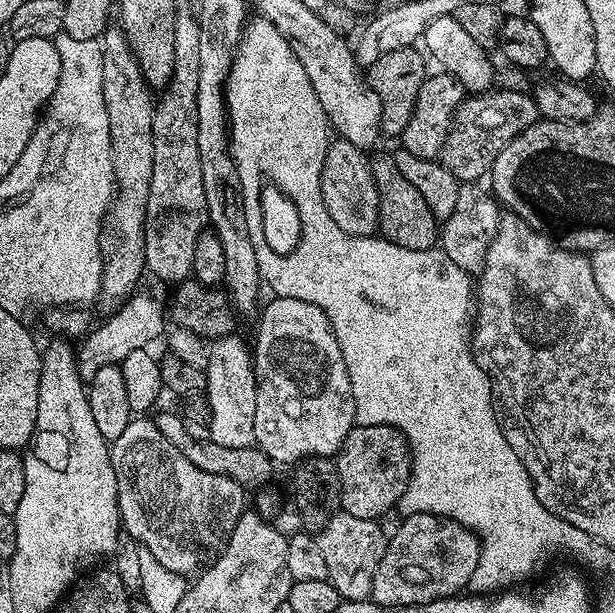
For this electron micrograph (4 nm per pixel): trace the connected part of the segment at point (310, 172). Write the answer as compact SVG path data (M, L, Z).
M258 16L257 21L250 20L241 35L241 44L237 46L237 56L225 83L225 103L229 110L231 126L231 148L233 162L239 171L239 183L243 195L243 207L247 215L247 231L251 231L251 243L255 246L255 263L259 263L262 282L270 294L287 299L303 299L303 303L315 303L327 315L333 328L335 339L339 343L339 351L343 351L343 359L347 363L347 375L351 379L351 391L355 399L355 418L367 425L390 425L398 429L409 445L409 482L399 502L402 514L430 513L440 517L449 517L478 537L481 550L479 561L475 567L475 575L471 575L468 588L477 595L493 595L498 591L509 591L520 581L525 581L537 569L540 561L548 559L552 553L562 549L565 553L574 553L577 557L585 557L589 553L591 539L583 531L579 531L571 523L559 519L539 499L533 490L533 480L525 469L519 455L509 446L505 433L501 429L498 410L493 400L493 385L489 376L477 366L473 358L473 350L467 340L467 322L471 317L471 277L465 270L455 267L451 259L440 249L408 249L385 240L380 235L371 237L352 237L339 231L335 219L327 215L327 207L321 198L321 171L325 155L331 144L331 126L323 107L319 103L319 95L315 95L315 87L311 87L311 79L307 79L307 71L303 71L303 63L295 59L295 51L291 51L289 40L275 27L275 23L266 17Z

